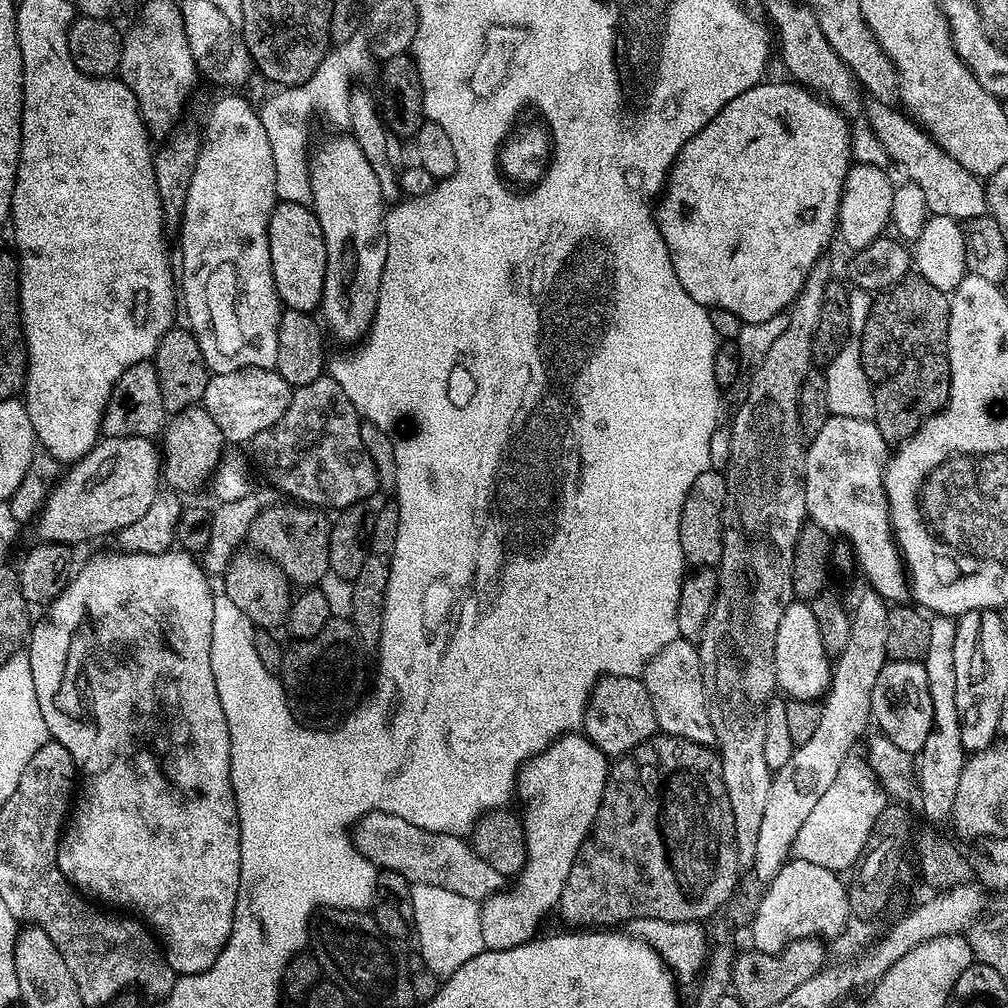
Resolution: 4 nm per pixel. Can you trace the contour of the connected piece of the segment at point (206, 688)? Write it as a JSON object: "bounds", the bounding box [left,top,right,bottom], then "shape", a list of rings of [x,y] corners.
{"bounds":[26,550,242,977],"shape":[[[169,550],[162,554],[115,551],[104,552],[75,569],[62,594],[47,605],[48,617],[31,625],[30,639],[26,644],[30,670],[34,674],[34,690],[38,694],[38,710],[42,710],[48,735],[55,743],[66,746],[77,773],[82,777],[82,784],[84,780],[84,801],[75,805],[60,837],[58,866],[73,888],[85,897],[143,921],[154,933],[177,977],[193,976],[214,966],[230,938],[242,862],[240,823],[230,779],[230,730],[226,726],[226,714],[222,714],[222,702],[210,666],[214,588],[208,585],[210,576],[204,571],[201,561],[187,550]]]}

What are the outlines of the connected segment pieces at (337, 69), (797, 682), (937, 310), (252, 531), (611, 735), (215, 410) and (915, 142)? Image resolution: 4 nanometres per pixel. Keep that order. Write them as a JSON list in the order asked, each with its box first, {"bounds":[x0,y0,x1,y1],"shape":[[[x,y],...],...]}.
[{"bounds":[260,31,376,204],"shape":[[[363,31],[356,32],[353,38],[346,43],[331,47],[319,63],[318,69],[304,84],[289,85],[279,89],[278,94],[270,97],[263,106],[260,106],[260,121],[266,127],[266,134],[270,140],[271,153],[274,154],[275,168],[275,192],[279,201],[292,201],[299,204],[308,204],[312,199],[312,181],[310,146],[307,144],[310,140],[310,120],[316,114],[324,114],[325,118],[332,123],[345,127],[350,118],[349,112],[349,94],[353,91],[354,80],[358,80],[368,75],[376,66],[376,60],[370,50],[368,37]]]},{"bounds":[774,602,830,701],"shape":[[[793,602],[782,614],[782,622],[778,622],[778,638],[774,646],[774,658],[776,659],[776,682],[779,691],[785,697],[794,700],[819,701],[828,691],[830,679],[830,664],[823,655],[816,656],[821,651],[820,635],[818,634],[818,622],[812,620],[812,613],[809,605],[804,602]]]},{"bounds":[860,274,949,446],"shape":[[[909,274],[873,299],[860,337],[860,361],[872,384],[875,422],[889,446],[899,446],[920,429],[929,416],[948,402],[949,293],[930,286],[919,274]]]},{"bounds":[247,502,332,586],"shape":[[[273,502],[256,515],[254,522],[250,522],[248,527],[247,543],[259,555],[269,559],[293,585],[316,586],[325,575],[329,575],[328,566],[328,543],[330,542],[330,530],[332,529],[329,517],[324,517],[325,513],[319,507],[305,506],[300,502],[286,502],[288,504],[279,504]]]},{"bounds":[582,676,657,758],"shape":[[[601,676],[588,698],[582,732],[609,758],[625,756],[630,750],[642,746],[642,742],[657,735],[652,696],[646,690],[643,679],[632,676]]]},{"bounds":[202,368,293,446],"shape":[[[246,368],[243,372],[218,372],[208,377],[202,406],[218,422],[225,441],[236,446],[252,442],[260,431],[274,426],[290,404],[293,387],[271,368]]]},{"bounds":[867,99,988,222],"shape":[[[873,99],[867,105],[868,121],[874,130],[874,134],[878,134],[878,142],[882,142],[882,146],[886,146],[886,154],[889,161],[893,165],[897,164],[908,175],[905,177],[911,183],[916,184],[918,190],[922,190],[922,194],[926,194],[926,206],[929,213],[961,222],[985,215],[988,212],[988,203],[986,202],[986,194],[984,193],[984,184],[981,177],[974,175],[970,170],[966,170],[966,166],[958,166],[958,162],[954,162],[954,158],[950,158],[950,154],[946,154],[941,150],[940,145],[927,132],[917,127],[911,119],[906,116],[904,118],[900,113],[895,112],[894,109],[895,107],[883,104],[881,100]]]}]

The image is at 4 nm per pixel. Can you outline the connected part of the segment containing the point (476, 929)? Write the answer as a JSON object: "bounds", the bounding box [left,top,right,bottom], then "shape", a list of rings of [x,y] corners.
{"bounds":[411,884,485,978],"shape":[[[425,884],[412,885],[411,923],[414,932],[420,935],[418,955],[425,959],[425,964],[439,978],[447,978],[458,970],[458,966],[466,966],[470,958],[485,951],[482,942],[481,905],[470,898],[462,898],[462,894],[454,894],[454,890],[446,890],[438,886]]]}

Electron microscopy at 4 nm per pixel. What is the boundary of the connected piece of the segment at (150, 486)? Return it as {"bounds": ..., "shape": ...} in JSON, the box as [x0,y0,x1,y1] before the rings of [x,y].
{"bounds":[35,436,162,546],"shape":[[[104,436],[93,448],[76,461],[60,476],[52,487],[47,502],[40,509],[35,521],[36,540],[45,544],[66,544],[76,546],[79,540],[96,540],[99,536],[119,534],[130,522],[138,522],[146,510],[150,510],[150,502],[162,488],[162,452],[156,448],[147,436],[131,436],[130,438],[114,438]]]}

